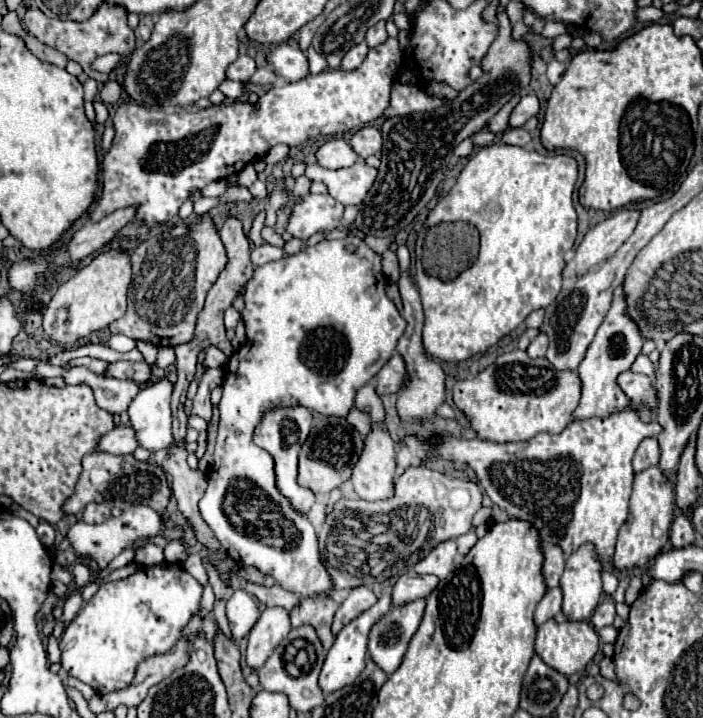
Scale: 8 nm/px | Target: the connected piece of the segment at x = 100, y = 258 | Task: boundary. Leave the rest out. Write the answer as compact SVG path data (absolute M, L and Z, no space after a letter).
M110 248L108 252L98 254L88 266L78 270L54 292L44 314L44 332L60 344L74 344L78 338L106 328L110 322L124 316L128 286L130 252L122 248Z

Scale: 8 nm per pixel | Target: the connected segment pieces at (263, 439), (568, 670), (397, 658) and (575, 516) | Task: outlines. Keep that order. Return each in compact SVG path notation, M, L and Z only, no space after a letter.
M276 406L270 408L268 412L264 412L260 424L254 430L254 442L268 450L274 456L274 470L276 470L276 480L280 486L280 492L292 502L292 506L296 506L296 510L308 514L308 510L314 504L314 494L308 488L302 488L296 482L296 466L298 466L298 452L306 440L306 436L310 434L312 428L312 414L308 408L304 406Z
M550 618L548 622L544 622L542 626L538 626L538 634L536 634L536 644L534 650L536 654L554 670L560 670L566 676L572 676L574 672L582 672L586 668L586 664L594 658L594 654L600 648L600 638L594 630L594 626L586 620L580 622L556 622L554 618Z
M422 598L404 606L394 606L370 630L368 654L388 676L400 666L410 638L420 626L426 602Z
M626 406L618 412L612 412L606 418L572 420L560 434L540 432L526 442L498 444L498 442L480 440L480 438L464 440L450 434L438 434L428 438L404 436L396 450L396 462L402 468L420 466L422 462L430 462L436 458L450 460L456 464L464 462L476 472L484 492L492 498L494 504L504 508L504 512L510 518L524 518L532 522L532 526L536 526L536 530L540 532L542 544L558 544L568 556L580 544L592 542L600 558L610 558L616 548L618 530L628 518L628 502L630 502L632 478L634 478L634 470L632 470L634 450L638 448L642 438L657 437L661 431L660 424L656 427L654 424L640 422L636 410Z

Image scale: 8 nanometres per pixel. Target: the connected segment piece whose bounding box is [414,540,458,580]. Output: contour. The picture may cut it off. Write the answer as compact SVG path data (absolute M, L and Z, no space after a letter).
M444 540L438 546L434 546L426 558L422 558L420 562L414 564L414 572L416 574L434 574L440 580L444 580L452 572L456 554L458 554L456 552L456 542L454 540Z

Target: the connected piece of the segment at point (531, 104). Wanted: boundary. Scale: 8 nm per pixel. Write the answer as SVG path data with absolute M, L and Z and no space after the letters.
M534 94L524 96L510 114L510 128L520 128L532 116L538 116L538 98Z

